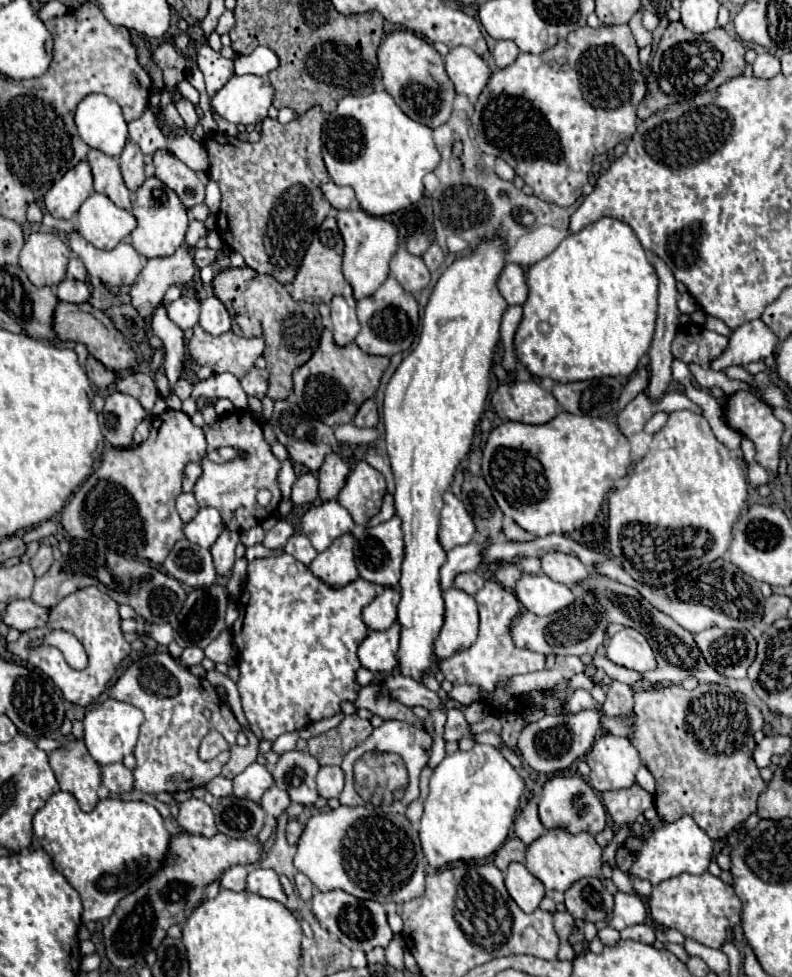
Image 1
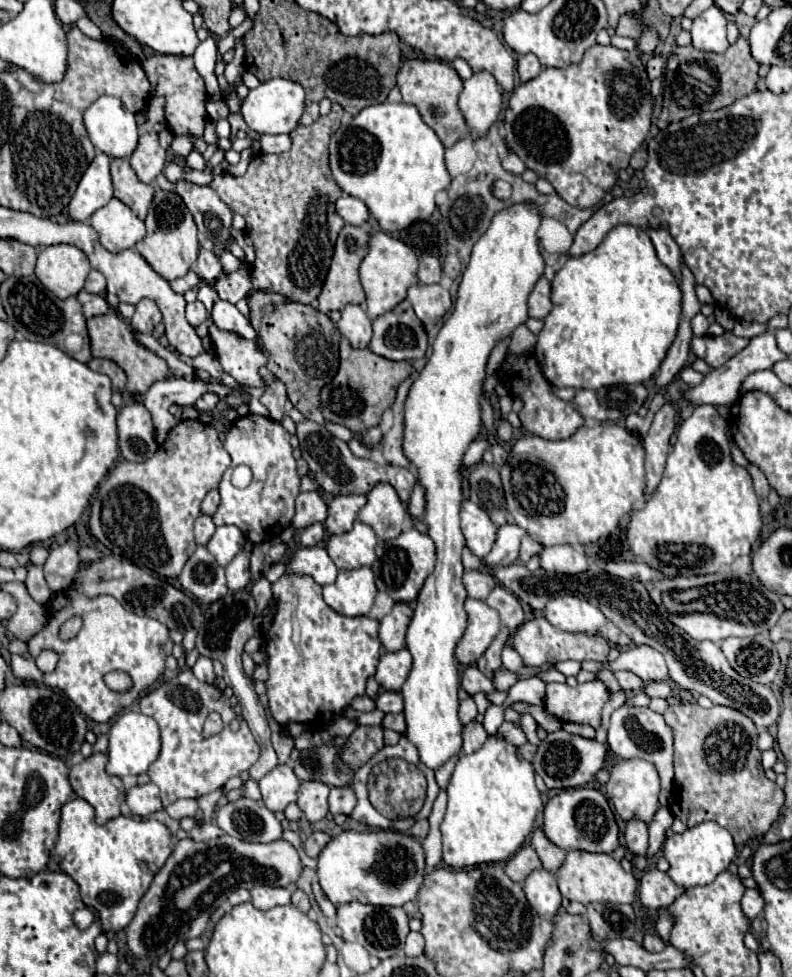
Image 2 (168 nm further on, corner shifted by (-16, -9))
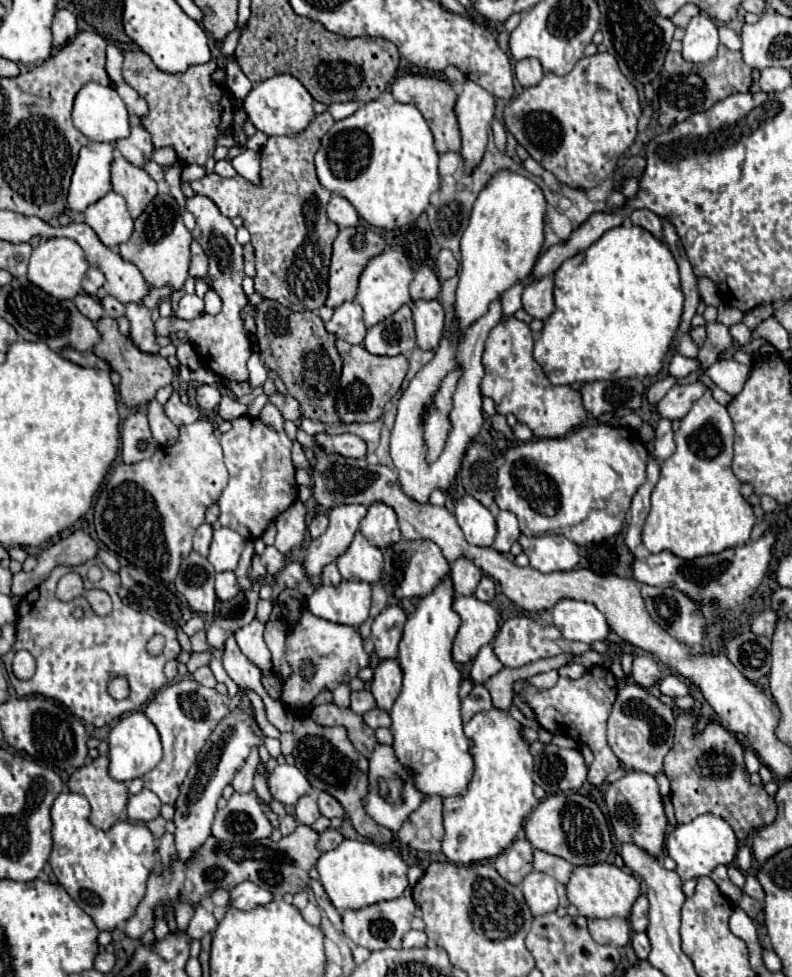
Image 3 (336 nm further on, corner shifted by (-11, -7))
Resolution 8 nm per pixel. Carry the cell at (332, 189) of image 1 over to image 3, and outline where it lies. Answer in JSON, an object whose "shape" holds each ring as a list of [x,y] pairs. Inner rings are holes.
{"shape":[[[333,195],[327,205],[327,215],[331,221],[335,221],[339,227],[355,227],[359,223],[359,215],[355,207],[339,195]]]}

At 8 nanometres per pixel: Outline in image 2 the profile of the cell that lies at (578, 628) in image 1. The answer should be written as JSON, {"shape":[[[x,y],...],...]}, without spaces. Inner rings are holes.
{"shape":[[[534,617],[530,621],[524,621],[512,637],[512,647],[518,651],[524,665],[528,665],[528,667],[558,663],[558,661],[566,661],[566,659],[574,659],[578,663],[582,663],[582,661],[602,661],[604,663],[606,655],[610,651],[610,643],[606,641],[604,635],[590,637],[590,635],[572,635],[566,631],[558,631],[544,617]]]}

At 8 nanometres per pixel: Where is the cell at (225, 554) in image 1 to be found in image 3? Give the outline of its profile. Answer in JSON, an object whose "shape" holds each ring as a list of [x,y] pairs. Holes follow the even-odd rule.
{"shape":[[[233,571],[217,573],[215,575],[215,591],[217,591],[217,597],[221,601],[229,601],[231,597],[235,597],[241,591],[239,581],[237,581],[237,575]]]}

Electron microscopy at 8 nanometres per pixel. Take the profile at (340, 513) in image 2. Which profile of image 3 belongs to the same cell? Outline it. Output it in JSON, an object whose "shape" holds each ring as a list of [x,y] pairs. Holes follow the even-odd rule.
{"shape":[[[339,505],[329,511],[327,531],[311,541],[303,561],[311,583],[319,585],[321,567],[333,563],[335,557],[339,557],[339,553],[343,553],[343,549],[347,549],[347,545],[353,541],[363,513],[367,513],[365,505]]]}

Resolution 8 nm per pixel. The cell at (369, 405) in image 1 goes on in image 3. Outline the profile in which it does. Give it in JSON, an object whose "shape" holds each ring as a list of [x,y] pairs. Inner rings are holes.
{"shape":[[[315,435],[315,443],[319,447],[325,447],[327,451],[333,453],[341,453],[345,457],[353,457],[353,459],[361,459],[367,453],[367,443],[357,437],[357,435]]]}

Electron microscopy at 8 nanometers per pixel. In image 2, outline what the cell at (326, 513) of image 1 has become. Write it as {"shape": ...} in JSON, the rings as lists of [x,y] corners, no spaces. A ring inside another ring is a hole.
{"shape":[[[356,521],[352,531],[332,535],[326,551],[340,571],[348,571],[356,567],[372,567],[376,561],[376,543],[376,533],[368,525]]]}

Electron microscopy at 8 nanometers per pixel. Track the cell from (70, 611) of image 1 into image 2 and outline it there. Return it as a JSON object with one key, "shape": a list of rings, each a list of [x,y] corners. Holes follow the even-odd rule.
{"shape":[[[72,583],[68,593],[70,603],[58,611],[46,611],[48,623],[42,631],[38,631],[28,641],[28,653],[30,657],[24,659],[20,655],[11,655],[10,667],[16,679],[32,681],[32,683],[44,683],[48,687],[64,691],[74,705],[88,715],[96,723],[108,723],[114,719],[122,709],[132,705],[142,691],[146,691],[152,683],[156,683],[164,669],[166,669],[166,657],[172,655],[172,639],[168,633],[168,627],[164,627],[160,621],[152,617],[140,617],[130,611],[126,611],[112,595],[98,595],[94,599],[88,599],[82,595],[76,585]],[[74,615],[80,615],[84,619],[82,629],[78,635],[70,641],[60,641],[58,629],[62,623]],[[42,647],[50,647],[58,653],[58,665],[52,673],[42,673],[36,667],[36,657],[40,655]],[[110,671],[126,671],[134,687],[128,693],[114,693],[104,685],[104,675]]]}

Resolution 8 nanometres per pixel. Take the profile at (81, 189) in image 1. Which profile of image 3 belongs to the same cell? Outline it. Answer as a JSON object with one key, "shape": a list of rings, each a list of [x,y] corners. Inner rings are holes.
{"shape":[[[87,143],[75,165],[67,205],[73,213],[83,213],[109,193],[109,165],[113,161],[113,147],[103,143]]]}

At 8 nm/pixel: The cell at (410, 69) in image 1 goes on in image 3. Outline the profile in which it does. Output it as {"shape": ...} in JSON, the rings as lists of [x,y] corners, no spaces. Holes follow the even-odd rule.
{"shape":[[[409,73],[409,75],[397,77],[393,81],[391,93],[393,93],[395,101],[411,103],[411,105],[415,105],[421,111],[421,115],[425,117],[425,121],[427,121],[433,137],[435,137],[437,153],[447,153],[447,151],[459,151],[461,149],[461,135],[459,135],[457,119],[455,119],[455,113],[453,113],[453,105],[455,105],[457,93],[449,85],[449,81],[439,79],[439,77],[431,77],[431,75]]]}

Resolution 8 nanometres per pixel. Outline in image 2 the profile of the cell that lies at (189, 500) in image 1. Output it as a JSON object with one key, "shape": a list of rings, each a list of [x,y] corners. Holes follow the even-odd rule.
{"shape":[[[200,515],[200,517],[196,519],[196,525],[194,525],[196,543],[198,543],[198,545],[206,545],[206,543],[210,541],[210,537],[214,535],[214,529],[216,529],[216,525],[212,523],[212,517]]]}

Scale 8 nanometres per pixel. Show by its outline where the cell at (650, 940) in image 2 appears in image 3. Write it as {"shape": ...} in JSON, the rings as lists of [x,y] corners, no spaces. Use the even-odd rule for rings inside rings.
{"shape":[[[635,933],[633,935],[633,939],[631,939],[631,945],[633,945],[633,949],[635,949],[635,955],[639,957],[639,959],[647,959],[647,955],[649,955],[649,951],[651,951],[651,947],[649,947],[649,939],[647,939],[647,933]]]}

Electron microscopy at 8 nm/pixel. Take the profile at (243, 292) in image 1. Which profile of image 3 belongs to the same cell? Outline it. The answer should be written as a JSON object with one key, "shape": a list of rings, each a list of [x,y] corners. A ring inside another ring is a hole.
{"shape":[[[263,299],[255,309],[261,361],[281,377],[287,393],[299,401],[303,417],[323,423],[339,421],[333,407],[335,385],[341,373],[341,357],[335,349],[335,335],[325,331],[323,319],[313,311],[293,313],[289,307],[283,307],[271,299]]]}

